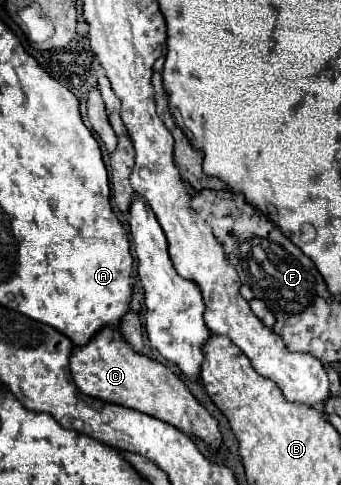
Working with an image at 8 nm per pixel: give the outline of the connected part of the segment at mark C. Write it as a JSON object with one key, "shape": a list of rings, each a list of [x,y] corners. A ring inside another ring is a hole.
{"shape":[[[105,326],[85,346],[73,348],[71,374],[77,388],[91,398],[99,398],[103,402],[113,402],[155,416],[189,436],[199,436],[215,450],[221,446],[219,424],[205,410],[205,406],[195,400],[195,396],[165,364],[135,352],[115,326]]]}

